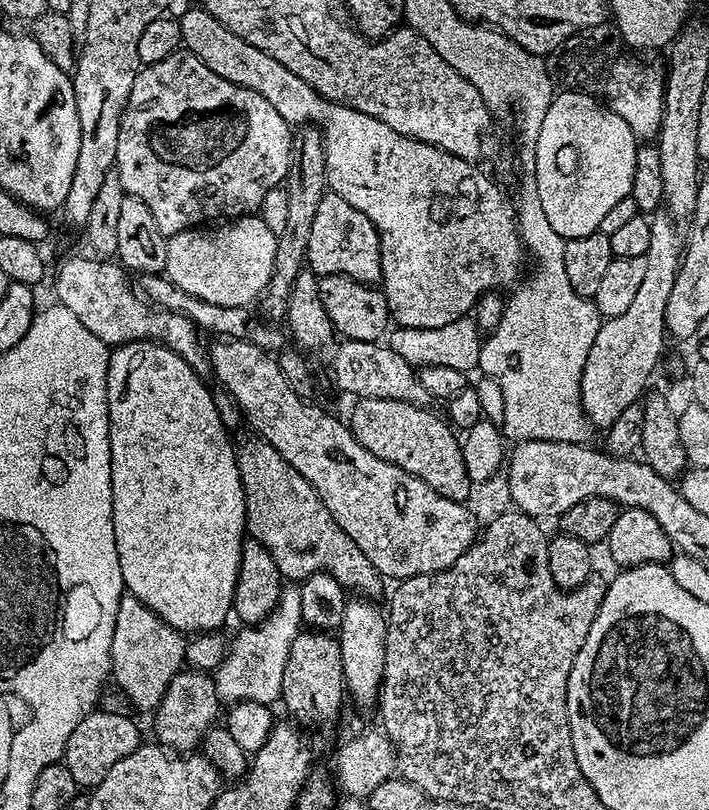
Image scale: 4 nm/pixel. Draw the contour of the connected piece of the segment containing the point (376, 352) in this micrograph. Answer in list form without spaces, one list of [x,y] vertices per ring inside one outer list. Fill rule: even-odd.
[[[347,338],[335,345],[336,357],[332,360],[332,376],[336,384],[352,398],[386,398],[398,402],[427,405],[430,400],[426,388],[420,381],[419,371],[402,354],[394,354],[387,343],[375,340],[350,340]]]

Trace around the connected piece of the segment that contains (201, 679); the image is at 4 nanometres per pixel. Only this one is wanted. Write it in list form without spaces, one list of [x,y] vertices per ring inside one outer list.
[[[181,670],[173,677],[168,684],[161,702],[155,708],[152,717],[152,724],[156,727],[155,739],[159,741],[163,747],[171,750],[176,754],[192,754],[201,747],[204,736],[217,723],[216,715],[222,709],[222,701],[219,694],[216,692],[216,681],[207,671],[204,670]]]

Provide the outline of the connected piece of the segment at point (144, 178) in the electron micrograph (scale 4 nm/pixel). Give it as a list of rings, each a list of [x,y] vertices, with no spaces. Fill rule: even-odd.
[[[177,50],[168,58],[162,58],[160,62],[141,67],[140,71],[136,73],[136,81],[130,90],[128,105],[124,108],[118,130],[118,154],[114,171],[119,176],[125,193],[134,198],[142,198],[142,202],[146,202],[150,214],[154,214],[154,222],[158,222],[158,230],[162,230],[164,236],[170,237],[187,228],[203,225],[205,222],[216,222],[221,218],[235,218],[259,213],[262,198],[266,198],[266,194],[270,194],[270,190],[281,187],[287,181],[293,155],[293,129],[282,118],[282,114],[278,114],[278,110],[274,110],[274,106],[270,106],[270,102],[266,102],[266,98],[262,98],[262,94],[238,86],[234,82],[226,82],[226,78],[214,74],[214,70],[210,70],[210,66],[203,64],[193,52]]]

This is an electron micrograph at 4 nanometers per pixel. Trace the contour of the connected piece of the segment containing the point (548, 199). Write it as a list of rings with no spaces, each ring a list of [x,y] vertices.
[[[584,90],[557,91],[548,101],[546,118],[542,118],[540,129],[534,135],[538,198],[550,226],[554,226],[556,233],[565,240],[599,232],[606,210],[611,210],[614,202],[620,202],[622,196],[632,195],[634,182],[634,137],[630,126],[626,126],[622,118],[615,116],[599,99],[596,101],[586,93]]]

